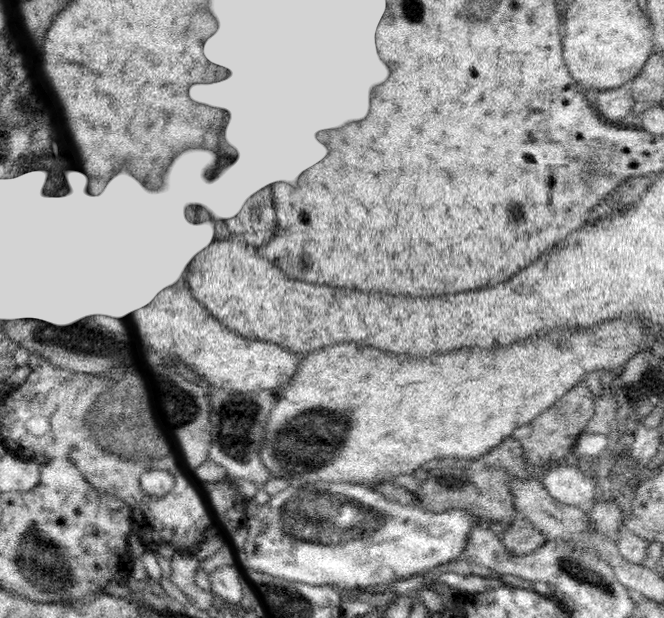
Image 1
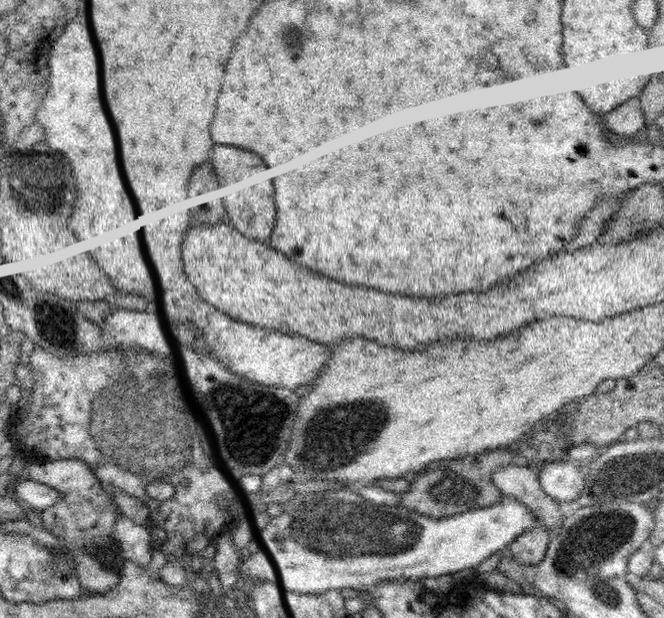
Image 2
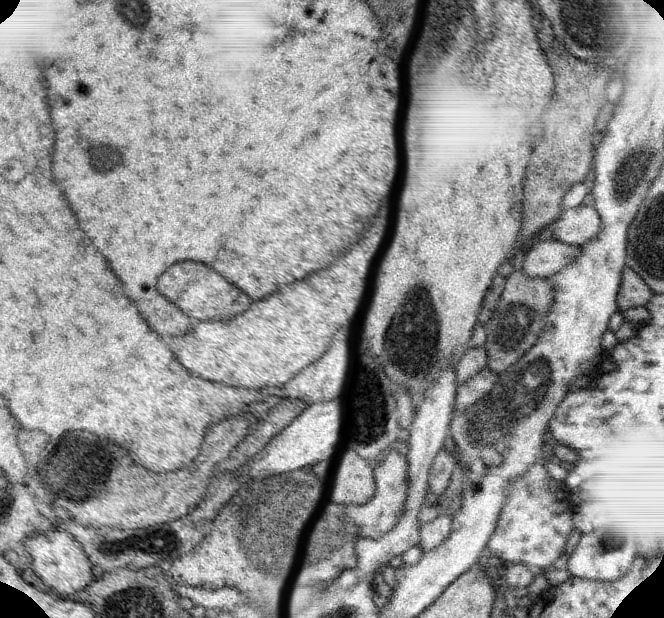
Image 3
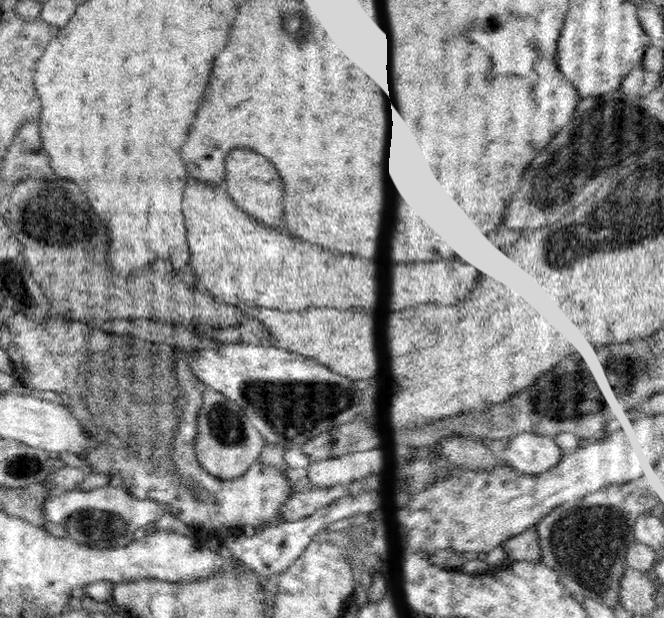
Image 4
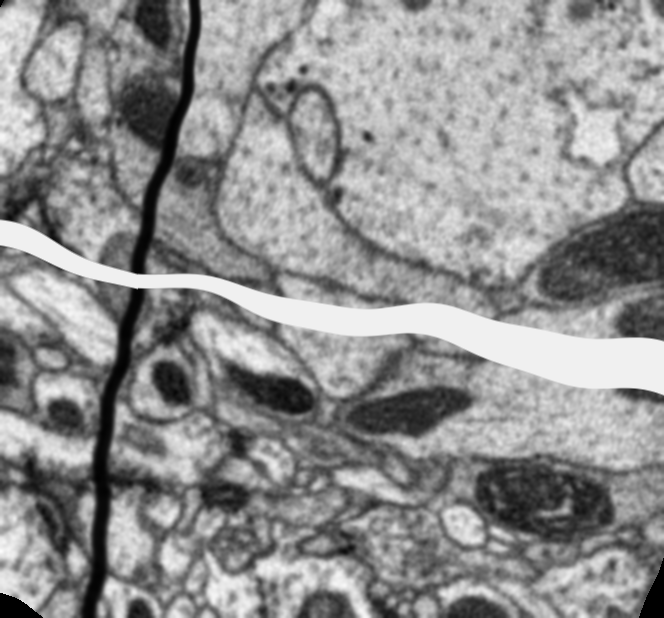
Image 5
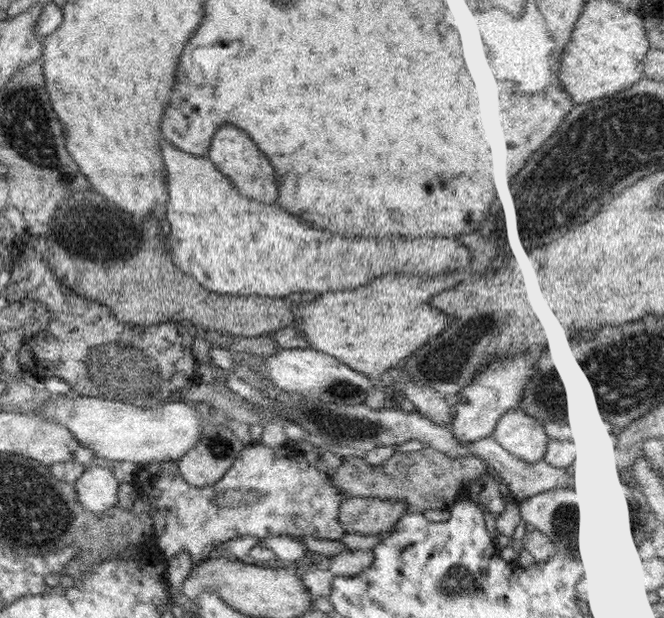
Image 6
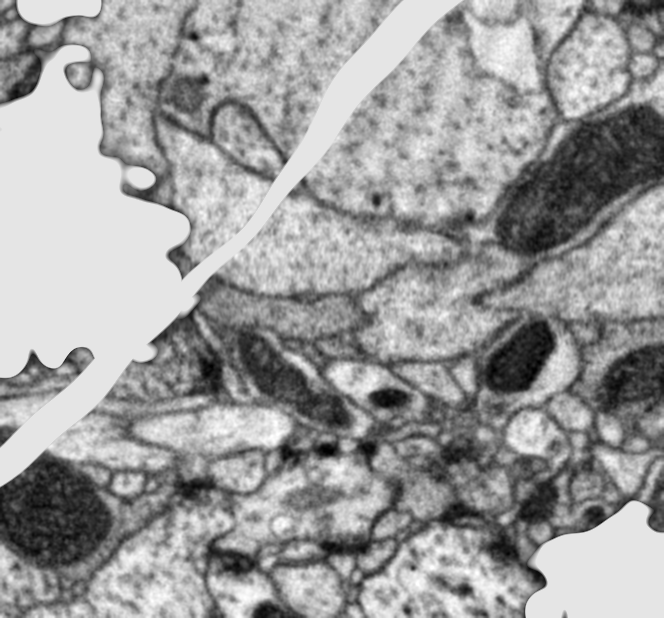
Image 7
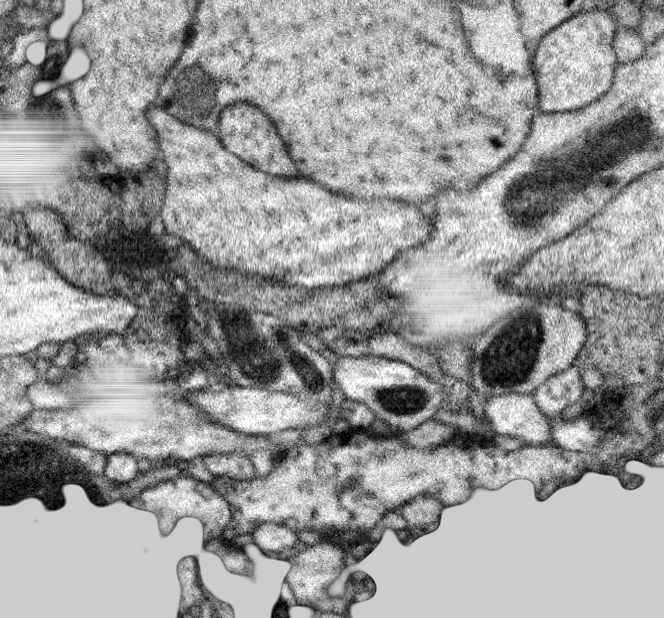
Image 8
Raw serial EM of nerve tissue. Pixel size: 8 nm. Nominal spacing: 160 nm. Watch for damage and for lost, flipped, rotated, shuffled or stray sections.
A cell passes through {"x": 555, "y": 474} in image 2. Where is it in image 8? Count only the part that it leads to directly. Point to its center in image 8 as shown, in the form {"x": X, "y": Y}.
{"x": 514, "y": 415}

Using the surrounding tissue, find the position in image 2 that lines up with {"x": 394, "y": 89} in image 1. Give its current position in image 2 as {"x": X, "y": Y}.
{"x": 394, "y": 83}

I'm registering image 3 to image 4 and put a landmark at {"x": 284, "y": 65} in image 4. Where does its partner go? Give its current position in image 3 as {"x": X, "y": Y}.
{"x": 115, "y": 189}

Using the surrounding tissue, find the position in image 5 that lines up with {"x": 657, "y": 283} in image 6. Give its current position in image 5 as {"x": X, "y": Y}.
{"x": 626, "y": 438}

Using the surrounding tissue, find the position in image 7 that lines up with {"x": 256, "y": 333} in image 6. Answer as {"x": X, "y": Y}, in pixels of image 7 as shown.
{"x": 282, "y": 341}

